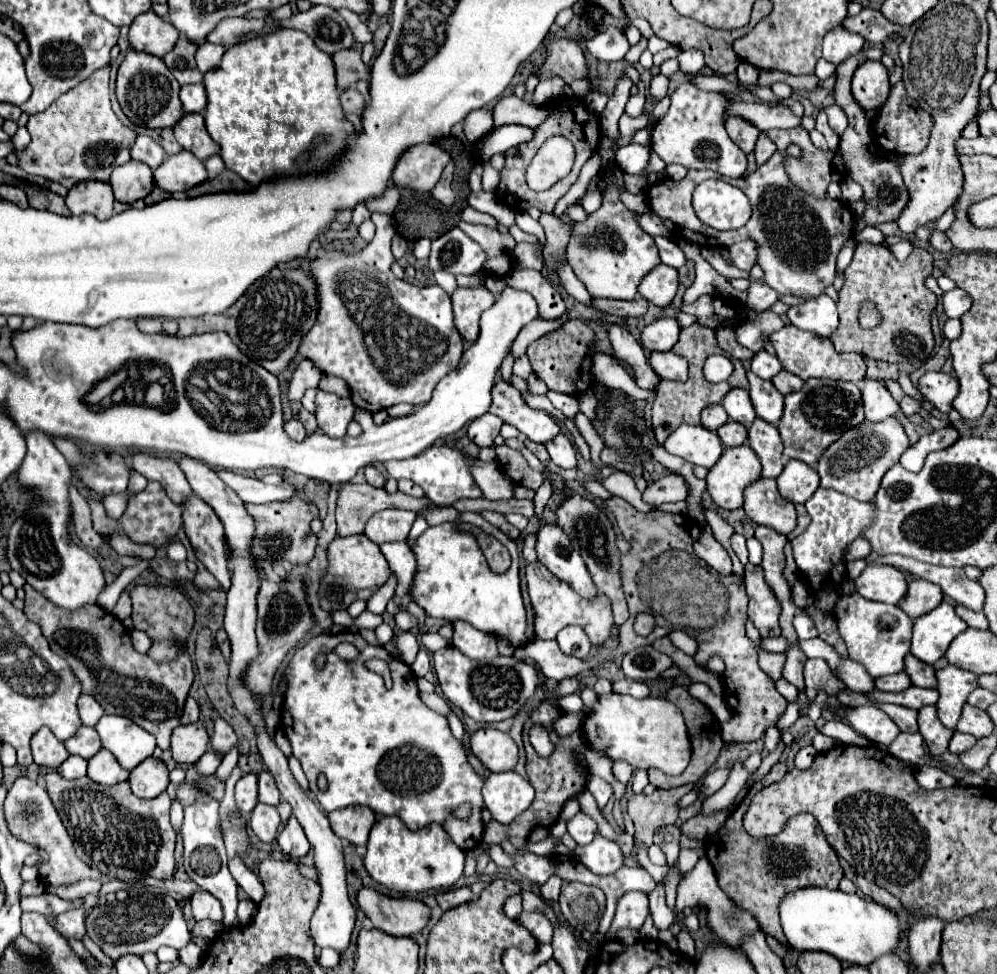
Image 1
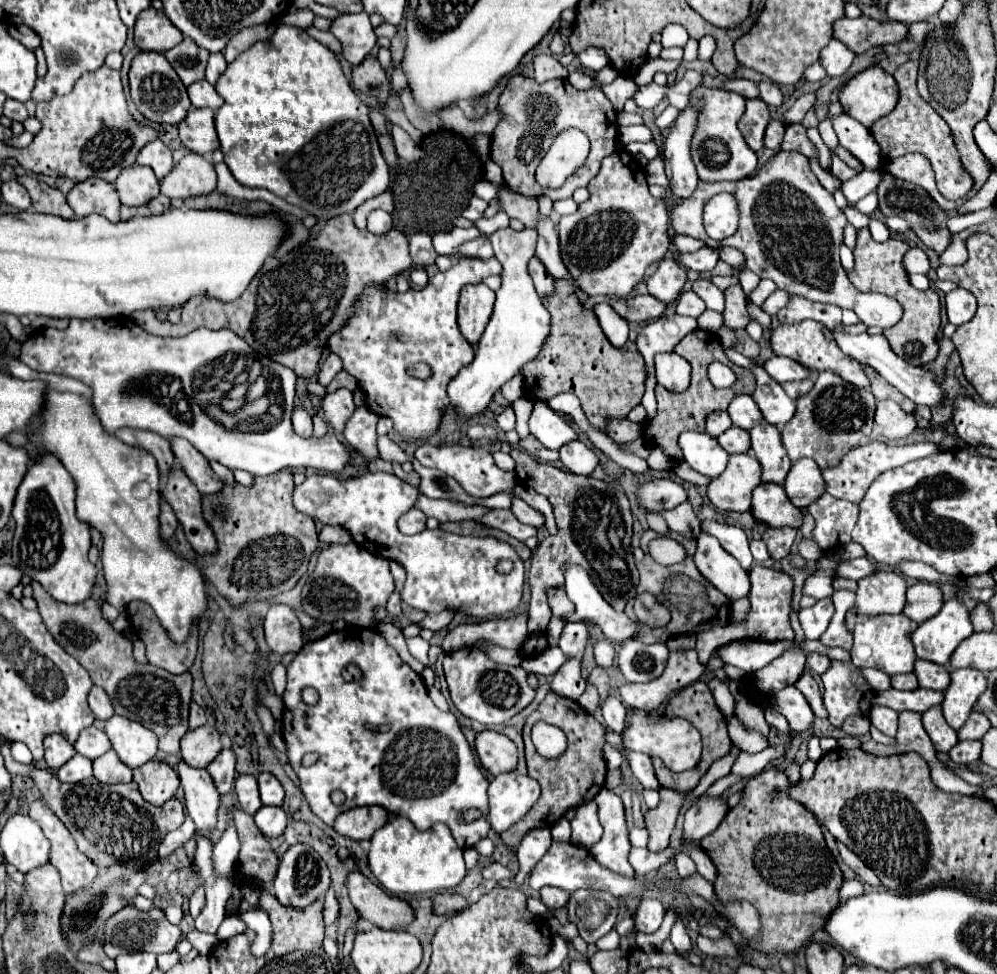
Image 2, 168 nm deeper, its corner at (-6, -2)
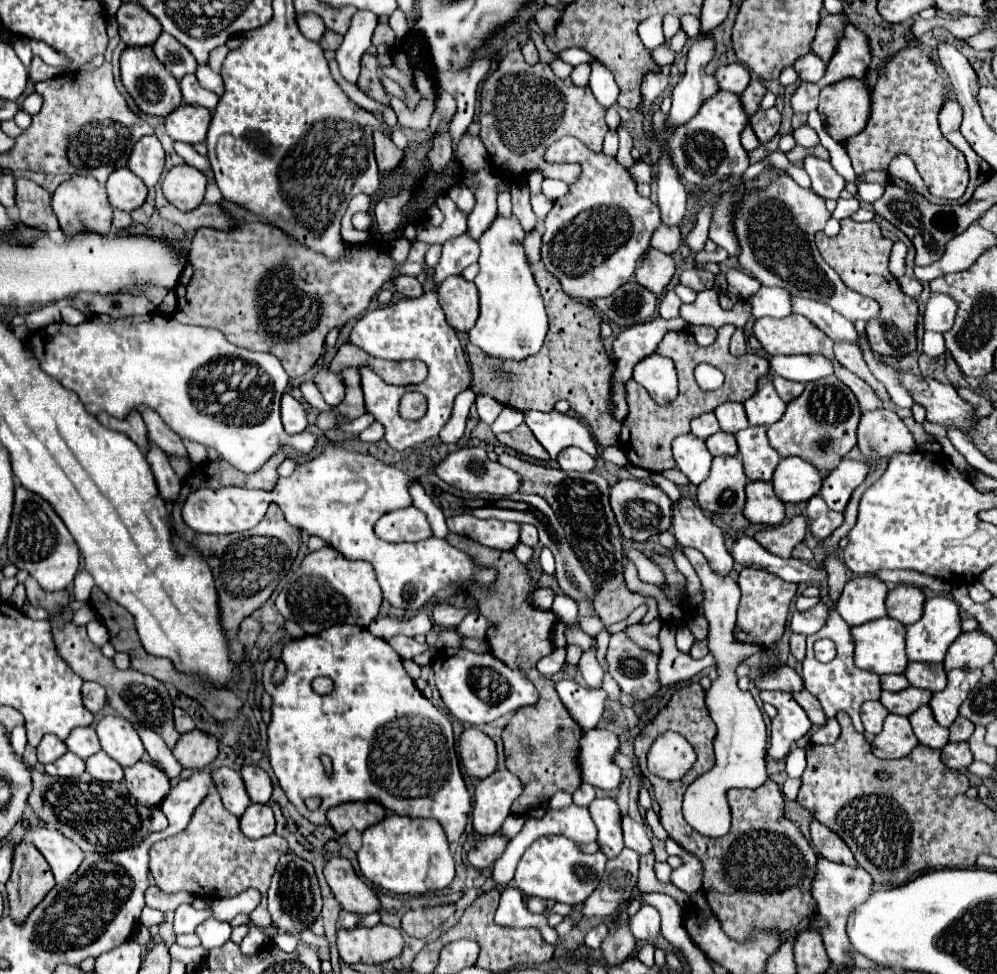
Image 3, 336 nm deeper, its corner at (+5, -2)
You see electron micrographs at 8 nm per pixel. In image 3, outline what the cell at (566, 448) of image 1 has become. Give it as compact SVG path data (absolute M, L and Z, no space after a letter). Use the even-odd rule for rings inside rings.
M564 448L558 454L556 462L558 462L558 466L562 470L568 470L568 472L570 470L574 470L574 472L590 472L596 466L594 458L590 454L586 454L584 450L580 450L580 448Z

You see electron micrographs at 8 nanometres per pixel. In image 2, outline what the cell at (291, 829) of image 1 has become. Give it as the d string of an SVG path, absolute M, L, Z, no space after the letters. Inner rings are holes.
M295 844L281 856L279 872L277 872L277 878L275 878L275 896L283 906L303 908L303 906L309 906L311 902L323 900L329 886L331 886L329 868L311 846Z

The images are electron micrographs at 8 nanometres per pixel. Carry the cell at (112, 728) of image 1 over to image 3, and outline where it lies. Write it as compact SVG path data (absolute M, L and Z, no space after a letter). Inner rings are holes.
M102 716L96 724L96 734L100 738L102 750L112 756L120 766L132 766L144 754L142 740L136 734L134 726L120 716Z

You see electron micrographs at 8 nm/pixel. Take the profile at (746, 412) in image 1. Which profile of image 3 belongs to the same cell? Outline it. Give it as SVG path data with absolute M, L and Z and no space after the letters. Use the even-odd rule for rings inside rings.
M724 402L714 410L714 414L716 414L716 418L720 422L720 428L724 432L736 434L738 430L748 426L748 418L746 418L744 406L740 402Z

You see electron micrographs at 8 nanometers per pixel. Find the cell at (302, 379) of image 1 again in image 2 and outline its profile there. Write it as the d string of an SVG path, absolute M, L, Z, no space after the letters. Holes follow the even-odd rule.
M331 352L331 354L321 362L321 368L319 368L319 384L321 384L321 386L327 386L341 368L343 368L341 358Z

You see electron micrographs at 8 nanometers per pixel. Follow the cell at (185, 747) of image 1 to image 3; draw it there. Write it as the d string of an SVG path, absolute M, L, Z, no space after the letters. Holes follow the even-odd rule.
M192 730L180 736L172 752L184 768L202 770L218 756L218 740L202 730Z

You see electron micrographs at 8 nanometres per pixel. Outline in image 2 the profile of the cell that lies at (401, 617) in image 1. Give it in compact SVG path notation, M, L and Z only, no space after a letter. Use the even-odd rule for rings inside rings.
M443 610L439 614L427 614L423 622L419 622L421 628L429 628L429 630L441 630L447 628L453 622L455 614L451 614L451 610Z

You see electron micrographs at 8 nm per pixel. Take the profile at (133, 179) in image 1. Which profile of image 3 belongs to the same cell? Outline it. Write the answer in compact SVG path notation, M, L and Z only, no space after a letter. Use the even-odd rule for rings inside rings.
M120 168L120 170L112 172L112 176L108 178L106 192L108 192L110 204L114 208L132 212L134 208L140 208L144 204L148 188L128 168Z

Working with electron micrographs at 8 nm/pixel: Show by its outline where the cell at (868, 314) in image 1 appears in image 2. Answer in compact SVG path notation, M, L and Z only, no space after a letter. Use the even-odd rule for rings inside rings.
M777 152L763 168L745 180L737 182L699 182L697 190L687 200L677 200L671 210L671 222L677 234L687 234L703 240L711 248L731 246L743 252L745 268L759 278L769 278L779 290L805 296L813 302L835 304L853 310L865 326L889 328L899 318L903 308L891 296L863 294L847 278L839 262L839 244L843 242L845 214L835 206L829 194L809 168L809 162L799 152ZM719 192L735 196L739 202L739 230L725 240L715 242L703 228L703 206Z

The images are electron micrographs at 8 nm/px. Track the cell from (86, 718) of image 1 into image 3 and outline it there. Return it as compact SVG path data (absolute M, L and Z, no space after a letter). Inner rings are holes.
M84 682L82 700L84 700L84 706L88 710L92 710L92 714L98 714L104 708L104 704L106 704L104 688L100 684L96 684L96 682Z

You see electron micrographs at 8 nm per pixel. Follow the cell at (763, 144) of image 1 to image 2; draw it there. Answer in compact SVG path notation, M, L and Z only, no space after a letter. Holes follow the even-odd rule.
M775 118L769 120L767 132L765 132L765 146L773 148L773 150L779 150L783 134L785 134L785 124L781 120L775 120Z

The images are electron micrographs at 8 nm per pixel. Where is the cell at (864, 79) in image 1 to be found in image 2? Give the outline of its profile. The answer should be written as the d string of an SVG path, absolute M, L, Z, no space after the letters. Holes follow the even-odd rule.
M871 66L853 76L839 90L839 102L845 114L861 122L865 128L871 128L897 104L895 78L883 68Z

